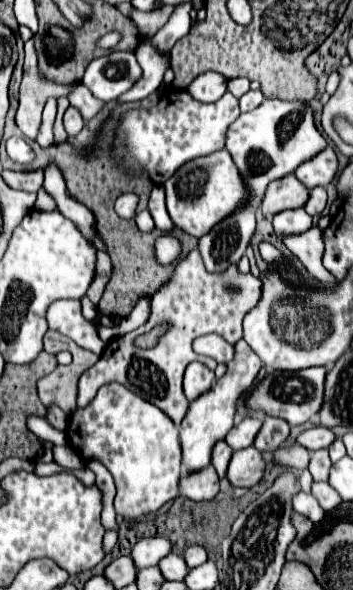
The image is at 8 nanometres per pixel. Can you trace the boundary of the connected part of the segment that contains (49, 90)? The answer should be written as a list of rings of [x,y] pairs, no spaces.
[[[26,61],[24,63],[24,77],[20,85],[20,107],[16,113],[16,125],[28,139],[36,139],[40,125],[42,125],[42,107],[48,97],[62,97],[72,91],[76,83],[46,83],[44,77],[40,77],[38,63]]]

